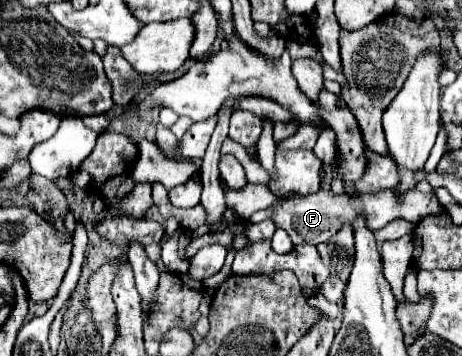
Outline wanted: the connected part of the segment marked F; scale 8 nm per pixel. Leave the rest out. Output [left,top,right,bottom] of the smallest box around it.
[271,183,357,245]

